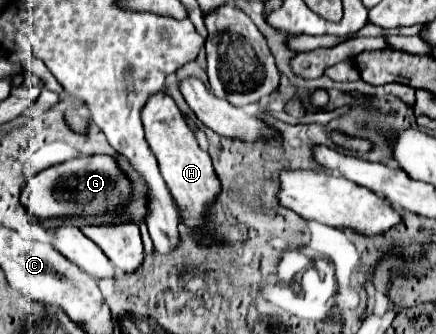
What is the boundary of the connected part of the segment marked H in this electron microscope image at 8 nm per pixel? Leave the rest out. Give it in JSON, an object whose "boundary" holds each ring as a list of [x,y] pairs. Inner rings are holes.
{"boundary":[[[164,91],[154,93],[142,109],[142,123],[144,123],[144,131],[146,131],[146,141],[158,159],[160,173],[162,173],[162,177],[164,177],[164,181],[166,181],[166,185],[168,185],[168,189],[170,189],[170,193],[182,213],[182,219],[184,219],[192,239],[204,247],[224,243],[220,237],[212,237],[206,231],[210,225],[208,223],[210,205],[220,195],[222,183],[216,177],[210,155],[204,149],[200,149],[194,133],[190,131],[188,123],[184,121],[184,115],[176,107],[174,99],[170,95],[166,95]]]}

